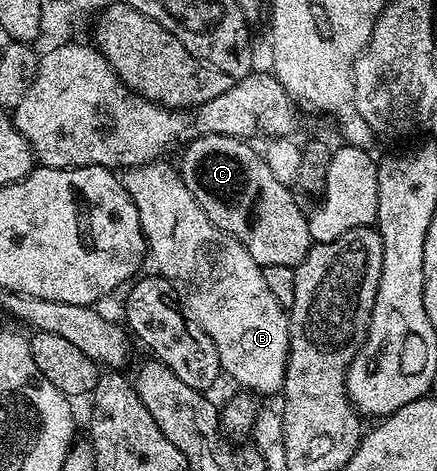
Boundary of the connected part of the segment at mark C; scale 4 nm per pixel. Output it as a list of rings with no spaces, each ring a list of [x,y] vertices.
[[[198,136],[182,149],[183,161],[178,161],[177,164],[179,177],[183,179],[193,198],[197,198],[201,210],[209,214],[209,222],[213,222],[213,226],[217,226],[230,239],[241,242],[241,246],[245,246],[245,250],[253,254],[258,264],[294,268],[303,261],[313,243],[307,225],[308,213],[299,209],[299,204],[295,201],[296,193],[288,185],[277,182],[262,155],[258,151],[254,152],[247,144],[250,143],[246,139],[237,136]]]

